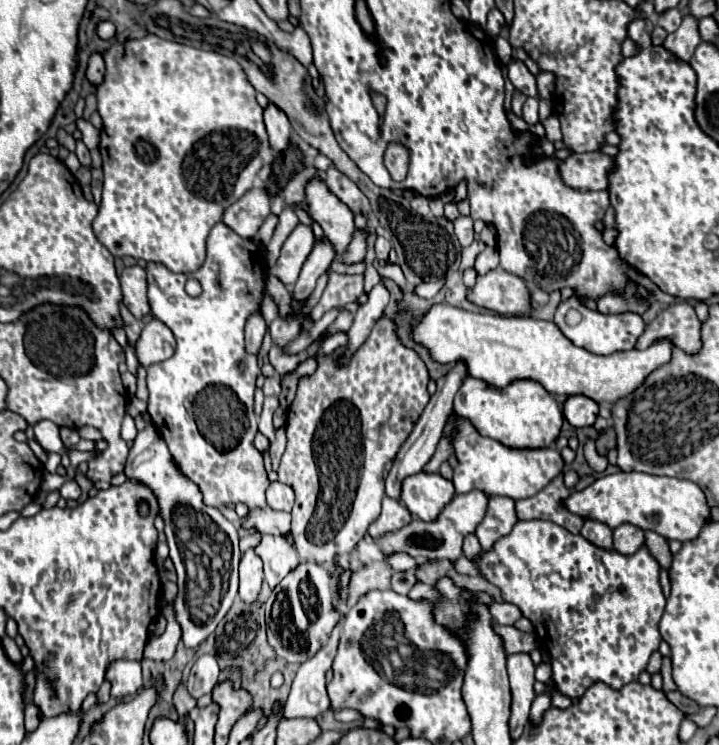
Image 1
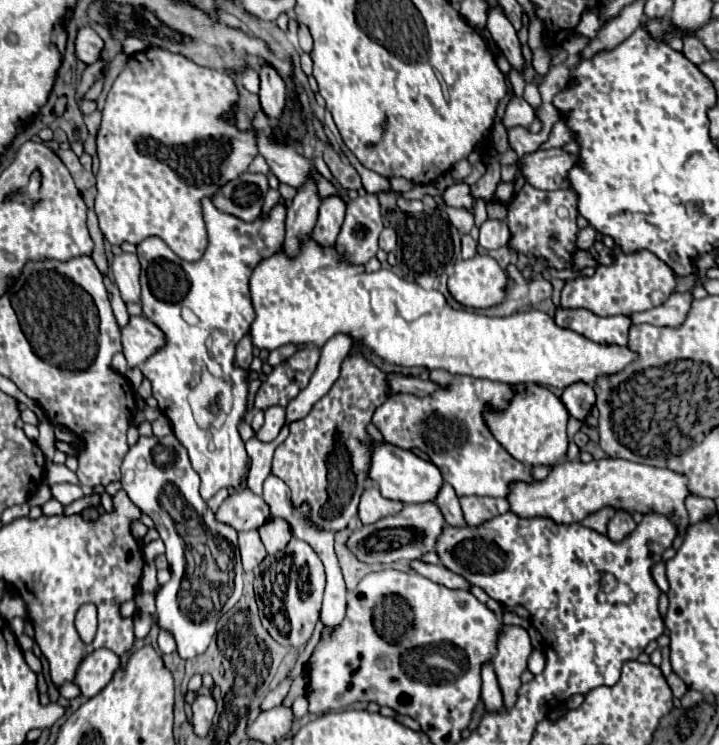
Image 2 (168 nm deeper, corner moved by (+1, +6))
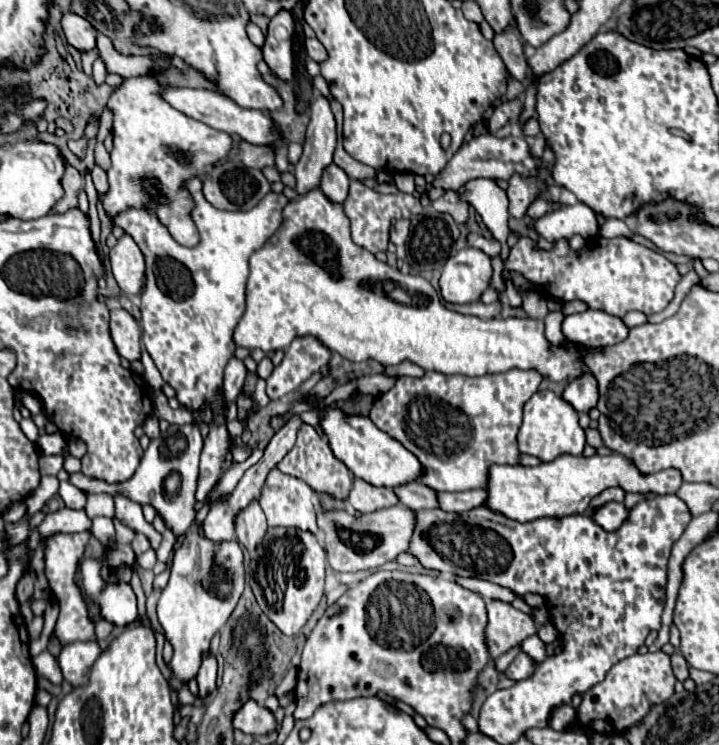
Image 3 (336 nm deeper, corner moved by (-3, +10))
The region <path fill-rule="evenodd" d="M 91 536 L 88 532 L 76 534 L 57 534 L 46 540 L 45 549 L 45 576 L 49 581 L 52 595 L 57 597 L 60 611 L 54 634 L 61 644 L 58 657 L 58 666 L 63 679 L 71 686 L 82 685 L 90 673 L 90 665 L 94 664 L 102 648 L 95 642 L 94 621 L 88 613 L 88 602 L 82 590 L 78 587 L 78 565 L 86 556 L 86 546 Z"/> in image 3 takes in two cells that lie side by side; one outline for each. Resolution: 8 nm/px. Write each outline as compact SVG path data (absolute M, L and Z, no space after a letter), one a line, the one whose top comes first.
M88 532L76 534L57 534L46 540L45 549L45 576L49 581L52 595L57 597L60 611L54 634L60 644L77 641L95 641L94 621L88 613L88 602L85 600L82 590L78 587L78 565L86 556L86 546L91 536Z
M95 641L68 642L60 647L58 666L63 679L73 687L82 685L102 648Z

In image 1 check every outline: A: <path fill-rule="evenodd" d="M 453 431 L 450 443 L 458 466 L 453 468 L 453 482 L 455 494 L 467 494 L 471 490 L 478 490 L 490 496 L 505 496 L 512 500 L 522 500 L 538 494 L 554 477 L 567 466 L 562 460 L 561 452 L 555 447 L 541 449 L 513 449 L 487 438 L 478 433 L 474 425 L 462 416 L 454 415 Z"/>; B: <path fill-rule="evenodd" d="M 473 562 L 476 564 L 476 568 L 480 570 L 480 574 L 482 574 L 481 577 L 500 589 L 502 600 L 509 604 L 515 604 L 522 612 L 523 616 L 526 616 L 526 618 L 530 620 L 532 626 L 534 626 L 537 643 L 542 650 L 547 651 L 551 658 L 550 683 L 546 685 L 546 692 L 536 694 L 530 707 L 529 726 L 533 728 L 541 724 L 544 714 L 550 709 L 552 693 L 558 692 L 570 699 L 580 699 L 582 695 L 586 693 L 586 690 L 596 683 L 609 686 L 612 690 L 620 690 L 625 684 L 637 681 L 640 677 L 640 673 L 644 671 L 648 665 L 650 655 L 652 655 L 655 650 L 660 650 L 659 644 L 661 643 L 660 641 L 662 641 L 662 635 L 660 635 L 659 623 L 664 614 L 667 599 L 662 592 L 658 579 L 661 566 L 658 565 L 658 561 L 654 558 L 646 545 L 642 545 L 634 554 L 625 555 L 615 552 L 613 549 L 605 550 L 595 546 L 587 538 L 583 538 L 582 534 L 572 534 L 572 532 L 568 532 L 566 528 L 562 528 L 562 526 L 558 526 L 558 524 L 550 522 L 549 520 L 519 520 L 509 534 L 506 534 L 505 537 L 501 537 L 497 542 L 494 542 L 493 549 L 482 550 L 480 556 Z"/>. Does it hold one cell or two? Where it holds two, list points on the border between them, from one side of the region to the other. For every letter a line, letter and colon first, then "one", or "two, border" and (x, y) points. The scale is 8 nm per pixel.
A: one
B: one

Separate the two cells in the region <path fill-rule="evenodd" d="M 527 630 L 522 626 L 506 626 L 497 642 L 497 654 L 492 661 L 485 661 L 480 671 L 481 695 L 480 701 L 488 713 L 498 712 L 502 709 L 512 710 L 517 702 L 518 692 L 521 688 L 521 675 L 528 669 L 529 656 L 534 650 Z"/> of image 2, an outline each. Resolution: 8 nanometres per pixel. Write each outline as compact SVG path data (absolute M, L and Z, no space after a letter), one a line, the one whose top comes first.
M505 625L497 642L497 654L492 658L503 693L504 709L510 711L517 702L521 675L528 669L529 656L534 650L529 638L524 627Z
M485 661L480 671L481 695L480 701L488 713L498 712L504 709L503 693L493 667L492 661Z

